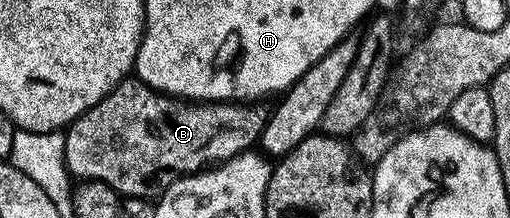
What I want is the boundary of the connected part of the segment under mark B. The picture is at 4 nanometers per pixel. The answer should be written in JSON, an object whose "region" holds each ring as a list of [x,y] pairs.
{"region":[[[128,78],[112,94],[108,94],[108,98],[70,125],[65,133],[66,168],[75,181],[106,183],[122,198],[149,201],[186,176],[195,176],[251,151],[261,141],[266,123],[270,121],[271,109],[262,107],[266,106],[258,102],[247,106],[242,102],[200,104],[175,100],[172,96],[152,90],[137,78]]]}

